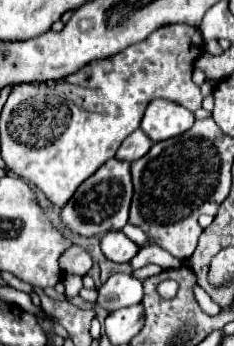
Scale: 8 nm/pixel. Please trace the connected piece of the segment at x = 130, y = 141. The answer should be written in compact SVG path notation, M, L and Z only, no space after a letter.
M136 129L134 133L130 133L130 135L124 139L124 143L120 145L116 157L118 157L120 161L132 163L132 161L140 159L142 155L146 155L146 153L150 151L150 147L152 147L152 141L142 133L142 129Z

